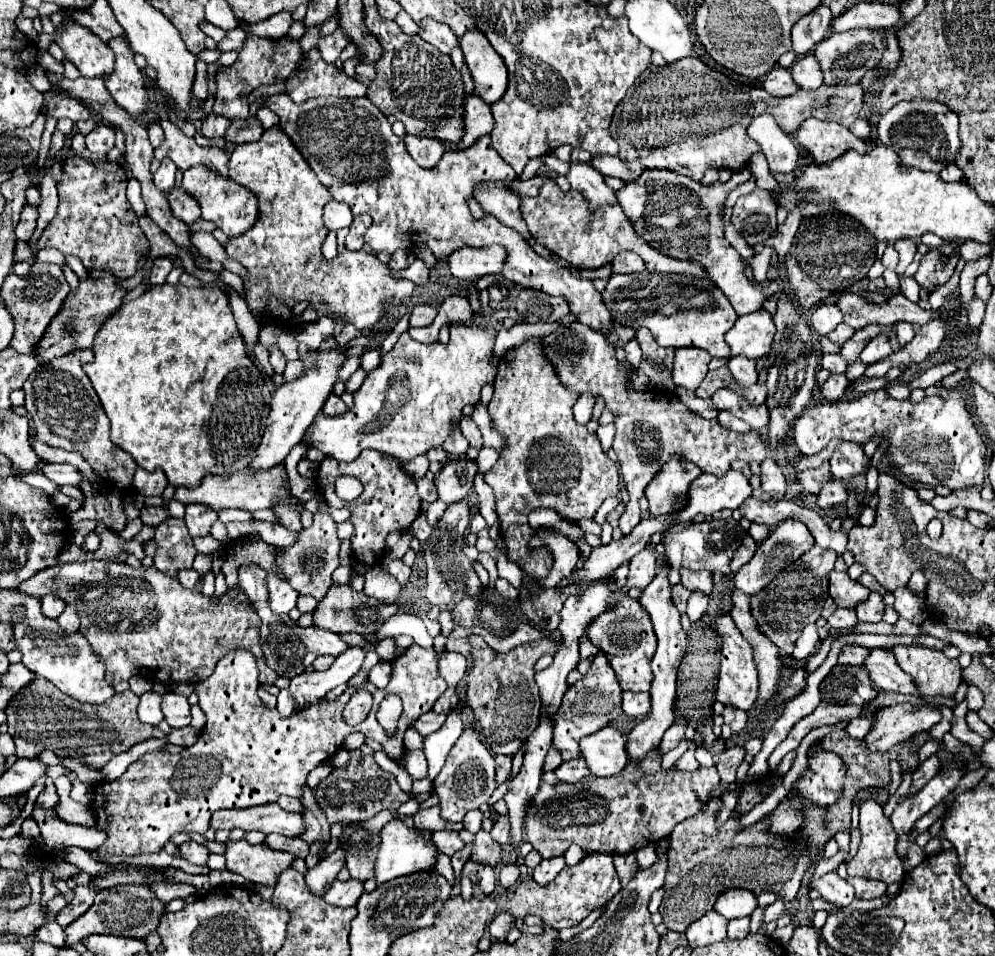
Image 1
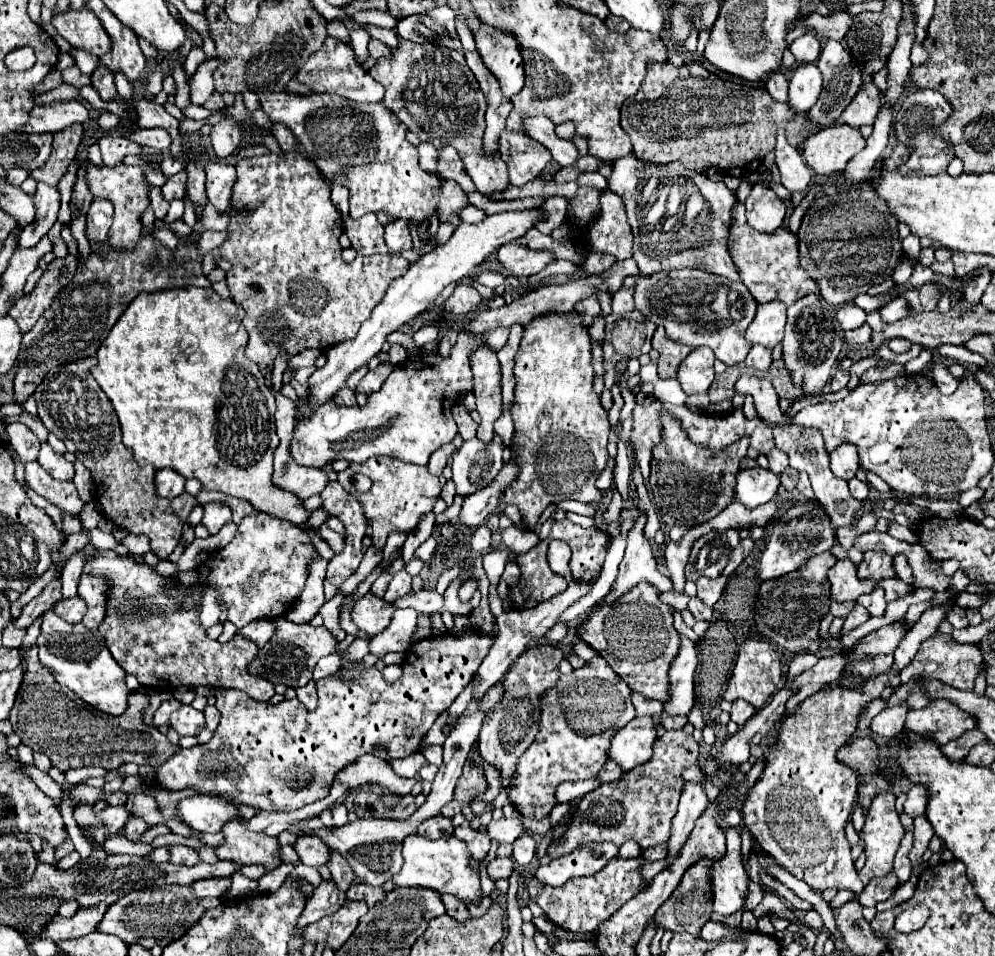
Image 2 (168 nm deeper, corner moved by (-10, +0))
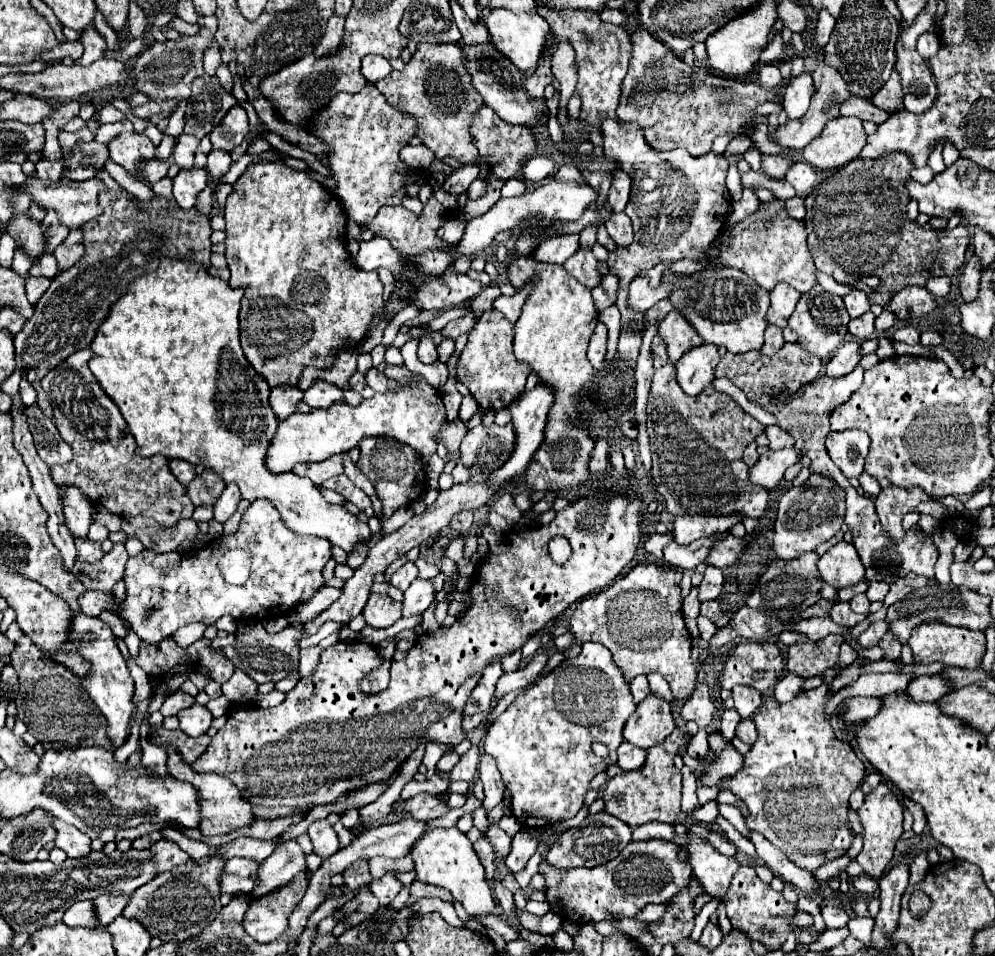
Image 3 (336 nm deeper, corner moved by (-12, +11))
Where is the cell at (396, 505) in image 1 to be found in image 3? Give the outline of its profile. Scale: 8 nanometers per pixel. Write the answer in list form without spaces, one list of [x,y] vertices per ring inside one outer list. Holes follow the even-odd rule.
[[[364,437],[364,441],[360,441],[360,449],[362,453],[356,465],[372,481],[384,505],[384,519],[388,519],[398,507],[404,507],[412,503],[418,495],[422,495],[426,485],[426,471],[420,455],[412,447],[394,441],[392,437]]]

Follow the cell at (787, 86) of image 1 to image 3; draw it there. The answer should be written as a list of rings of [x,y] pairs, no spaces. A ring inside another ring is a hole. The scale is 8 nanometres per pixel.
[[[770,63],[770,65],[764,65],[760,67],[758,71],[758,83],[764,87],[764,89],[774,89],[776,85],[780,85],[780,69],[776,63]]]

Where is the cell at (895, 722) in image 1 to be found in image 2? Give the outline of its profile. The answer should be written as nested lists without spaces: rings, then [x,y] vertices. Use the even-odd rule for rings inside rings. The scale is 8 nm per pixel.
[[[932,700],[926,708],[910,710],[904,728],[908,732],[928,736],[938,744],[956,740],[962,732],[976,728],[974,718],[948,700]]]

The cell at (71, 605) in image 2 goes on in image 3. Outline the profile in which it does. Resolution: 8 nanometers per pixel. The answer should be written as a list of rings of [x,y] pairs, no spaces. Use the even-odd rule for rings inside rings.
[[[254,501],[248,511],[244,513],[244,527],[222,541],[214,541],[210,547],[194,549],[192,555],[182,553],[154,553],[150,549],[144,549],[136,557],[128,559],[124,581],[126,585],[126,599],[122,603],[116,603],[114,595],[102,593],[102,591],[86,591],[84,597],[80,597],[82,613],[98,617],[102,611],[110,611],[124,621],[128,621],[130,629],[146,643],[160,643],[176,633],[178,627],[188,623],[204,623],[214,625],[220,617],[230,615],[236,621],[250,621],[250,619],[266,619],[274,615],[284,615],[286,611],[292,611],[296,605],[306,603],[310,597],[318,593],[318,589],[324,585],[322,569],[326,561],[332,557],[330,553],[330,541],[322,537],[312,535],[298,535],[290,531],[284,525],[284,519],[280,517],[278,509],[270,501]]]

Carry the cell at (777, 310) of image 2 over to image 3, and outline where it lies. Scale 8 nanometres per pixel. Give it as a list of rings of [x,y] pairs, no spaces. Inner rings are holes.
[[[776,285],[770,291],[770,309],[768,309],[768,323],[778,325],[778,327],[786,327],[788,319],[796,307],[796,303],[800,301],[800,293],[796,289],[792,289],[790,285]]]

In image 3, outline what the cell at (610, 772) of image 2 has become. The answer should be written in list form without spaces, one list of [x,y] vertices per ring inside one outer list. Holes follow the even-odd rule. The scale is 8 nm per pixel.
[[[622,743],[618,749],[618,765],[624,771],[634,771],[640,769],[640,765],[644,765],[646,761],[646,751],[634,747],[632,743]]]

